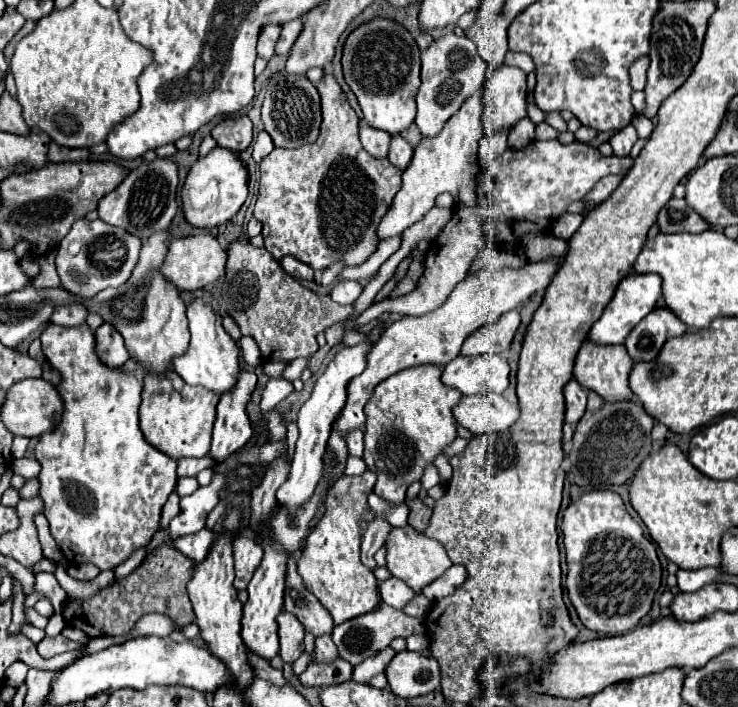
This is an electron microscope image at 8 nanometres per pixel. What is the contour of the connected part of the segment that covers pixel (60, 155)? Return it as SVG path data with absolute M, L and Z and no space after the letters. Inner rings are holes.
M54 141L48 143L48 161L52 161L52 163L60 163L60 161L84 161L88 157L90 157L88 149L66 149L66 147L56 145Z

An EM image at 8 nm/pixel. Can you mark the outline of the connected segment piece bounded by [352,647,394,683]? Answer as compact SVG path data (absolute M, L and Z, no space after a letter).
M390 647L382 649L380 653L376 653L376 657L368 657L366 661L362 661L358 667L354 667L354 673L352 673L352 679L356 683L366 683L368 679L372 679L374 675L382 673L384 667L390 663L390 659L394 657L394 651Z

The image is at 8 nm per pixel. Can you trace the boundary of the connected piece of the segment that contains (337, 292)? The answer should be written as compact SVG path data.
M342 281L334 285L330 297L340 305L352 305L360 293L362 293L362 285L358 281Z

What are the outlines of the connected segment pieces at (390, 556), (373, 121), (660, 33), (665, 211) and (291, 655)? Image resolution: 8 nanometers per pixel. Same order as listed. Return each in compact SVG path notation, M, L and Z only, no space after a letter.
M410 525L404 527L404 529L392 529L388 539L386 539L386 543L388 543L388 553L386 553L386 567L388 567L388 571L394 577L402 579L416 593L422 593L422 589L426 585L436 581L436 577L442 575L452 565L452 561L446 555L446 549L438 541L426 537L424 533L416 531Z
M376 17L350 31L344 43L342 71L370 127L394 135L414 123L414 99L420 87L420 51L414 37L402 25Z
M666 1L652 23L652 37L650 37L650 69L648 69L648 83L646 83L646 107L636 115L644 115L648 119L656 117L658 103L662 103L668 95L672 95L692 73L694 65L700 59L700 49L704 43L704 33L710 15L714 13L716 5L710 1Z
M672 197L658 213L658 225L664 233L702 233L710 229L710 223L702 221L702 217L694 213L684 199L676 197Z
M282 611L278 615L278 639L280 639L280 657L286 663L294 663L304 651L304 627L292 615Z

